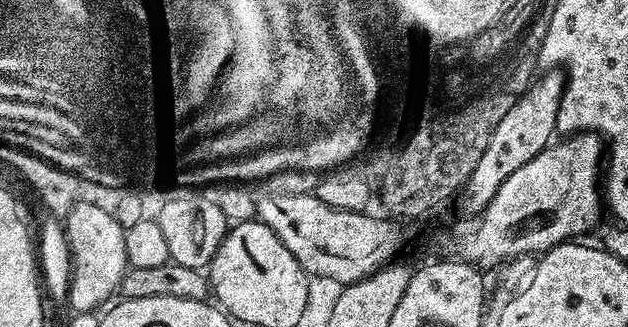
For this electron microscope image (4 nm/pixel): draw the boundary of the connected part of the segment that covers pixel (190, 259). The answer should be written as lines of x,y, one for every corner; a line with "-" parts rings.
178,192
175,198
170,198
156,213
156,220
160,224
160,228
164,231
164,237
168,243
168,252
170,253
170,261
176,264
184,264
184,268
192,268
193,270
205,271
209,267
211,260
216,256
216,252
220,248
220,244
226,238
228,229
227,218
215,204
209,199
206,192

